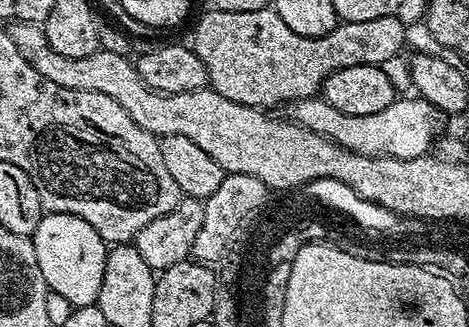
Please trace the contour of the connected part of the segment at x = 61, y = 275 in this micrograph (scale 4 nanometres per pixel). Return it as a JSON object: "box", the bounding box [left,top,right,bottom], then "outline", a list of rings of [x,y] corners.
{"box":[29,212,109,308],"outline":[[[47,212],[41,222],[37,222],[37,230],[29,239],[33,242],[33,254],[37,256],[41,278],[45,278],[50,291],[61,294],[72,308],[96,303],[105,278],[109,245],[93,226],[89,226],[89,222],[85,222],[85,218],[64,212]]]}

